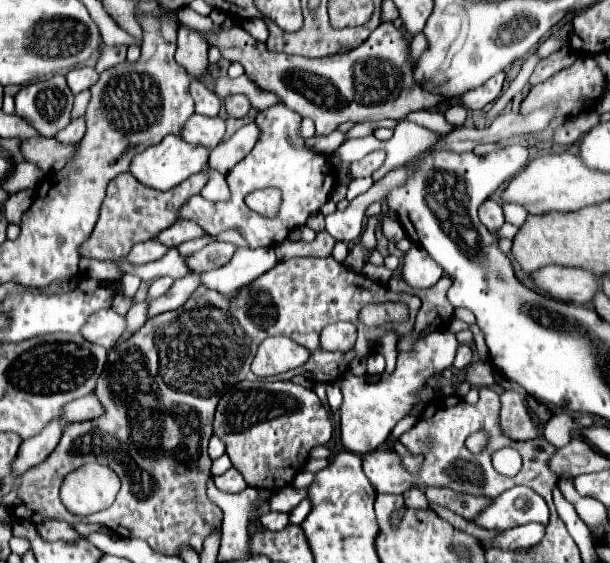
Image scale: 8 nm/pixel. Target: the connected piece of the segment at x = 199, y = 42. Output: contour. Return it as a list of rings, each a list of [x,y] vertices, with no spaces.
[[[188,28],[178,30],[178,50],[176,62],[192,76],[192,78],[206,78],[208,74],[208,46],[198,32]]]

